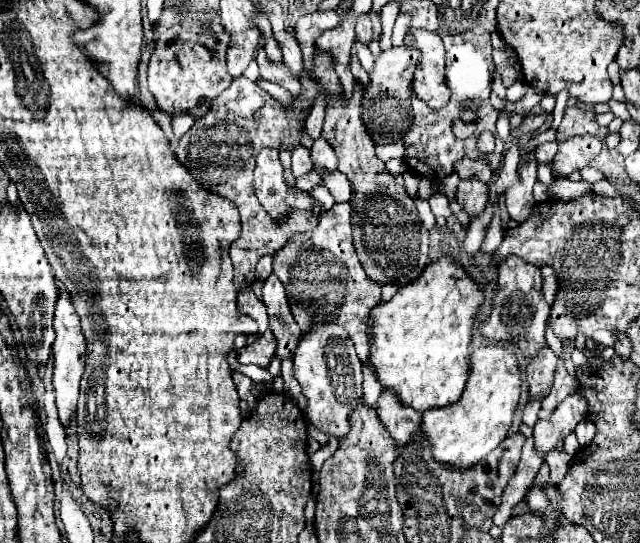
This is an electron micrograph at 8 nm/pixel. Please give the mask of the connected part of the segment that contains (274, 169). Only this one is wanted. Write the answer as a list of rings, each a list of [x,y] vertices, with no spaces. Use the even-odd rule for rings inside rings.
[[[265,148],[257,156],[253,190],[263,208],[273,216],[285,216],[287,208],[305,210],[313,206],[313,198],[297,188],[287,188],[283,178],[283,166],[279,162],[279,152]]]

